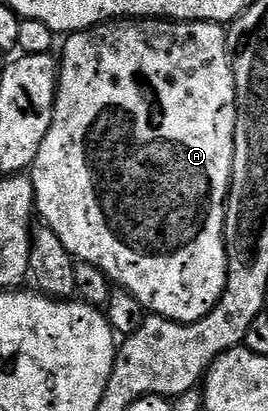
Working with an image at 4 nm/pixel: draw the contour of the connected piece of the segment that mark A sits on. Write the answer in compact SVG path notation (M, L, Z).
M124 18L122 20L108 20L106 24L94 24L84 32L72 32L66 37L63 44L63 56L58 61L59 83L55 96L55 109L52 114L52 124L49 126L45 140L37 152L29 170L31 181L34 184L35 207L39 218L52 228L65 243L69 250L80 262L87 262L99 267L112 283L126 288L134 294L137 302L147 309L148 313L163 316L167 320L176 320L179 324L192 324L205 318L219 304L223 291L227 285L227 251L225 250L225 214L227 213L227 192L231 189L231 175L233 174L233 154L235 153L235 127L237 126L237 94L235 93L235 79L231 65L231 50L227 47L227 28L222 24L214 24L211 20L164 20L162 18Z

